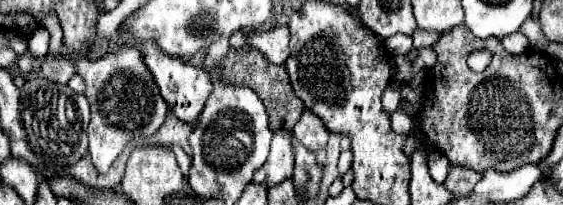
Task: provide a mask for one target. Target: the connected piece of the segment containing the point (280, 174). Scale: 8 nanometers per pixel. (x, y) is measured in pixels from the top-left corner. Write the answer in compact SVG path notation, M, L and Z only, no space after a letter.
M278 130L278 132L274 132L270 156L268 156L266 164L256 170L252 182L264 184L264 186L272 188L272 186L280 184L282 180L292 178L294 152L292 152L290 138L292 138L292 132L288 132L288 130Z

